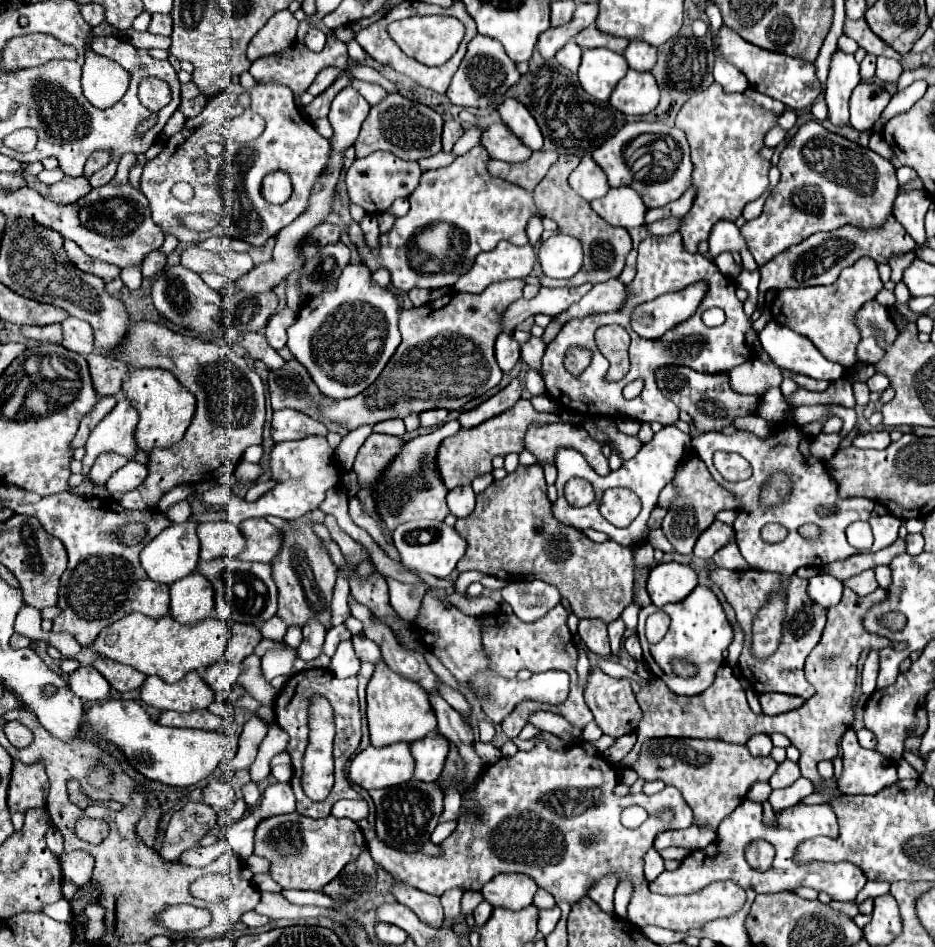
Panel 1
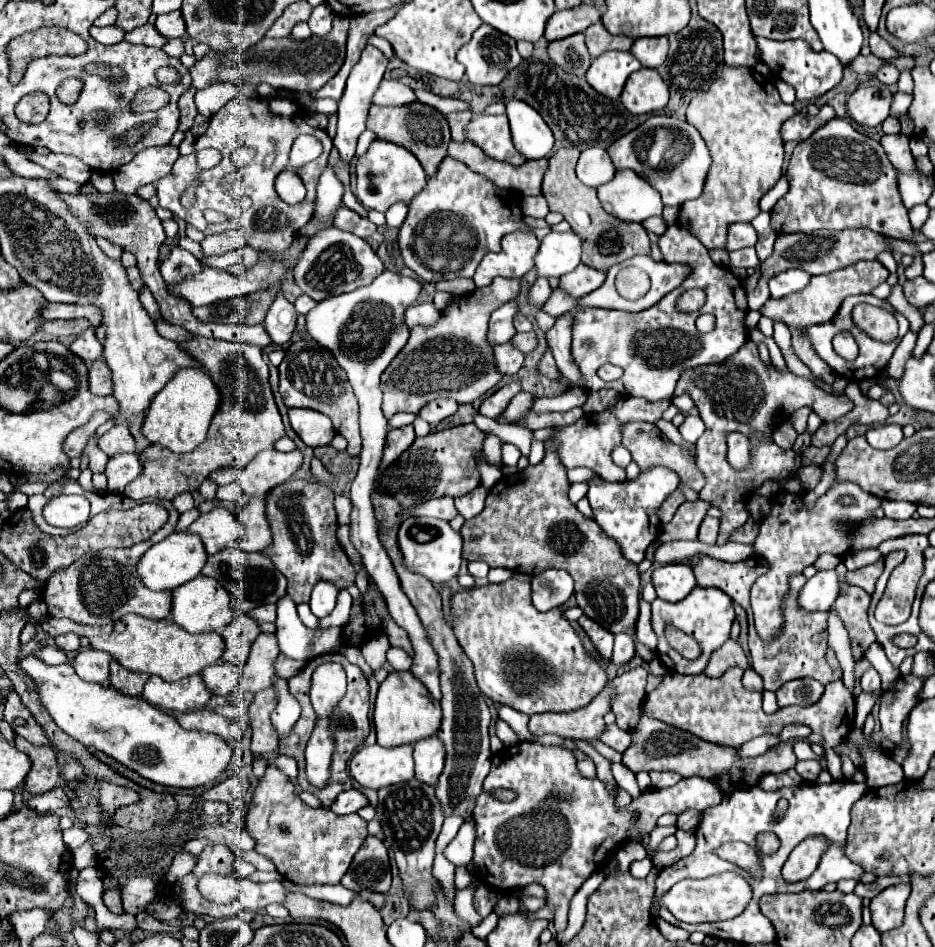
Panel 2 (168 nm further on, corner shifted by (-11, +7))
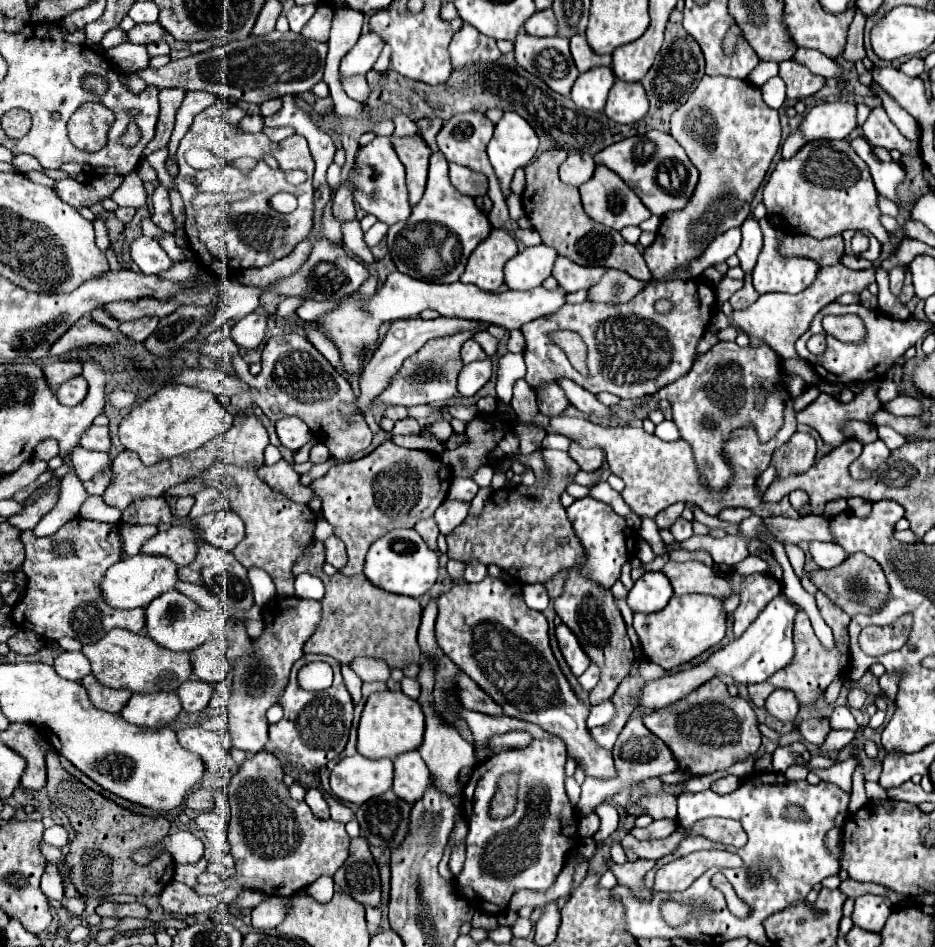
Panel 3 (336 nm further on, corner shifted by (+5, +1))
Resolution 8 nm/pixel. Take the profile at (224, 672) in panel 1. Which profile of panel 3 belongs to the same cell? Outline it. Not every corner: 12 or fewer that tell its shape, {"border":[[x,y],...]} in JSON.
{"border":[[192,678],[178,688],[182,708],[200,712],[208,706],[212,684]]}

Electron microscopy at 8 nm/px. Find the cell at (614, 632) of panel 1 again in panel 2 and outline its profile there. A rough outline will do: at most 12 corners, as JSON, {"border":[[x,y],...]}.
{"border":[[616,634],[612,664],[624,666],[636,656],[628,634]]}

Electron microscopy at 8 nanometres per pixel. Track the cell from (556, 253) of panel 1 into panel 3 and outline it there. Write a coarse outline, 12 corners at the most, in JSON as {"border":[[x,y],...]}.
{"border":[[522,250],[504,266],[506,286],[528,290],[552,276],[556,250]]}

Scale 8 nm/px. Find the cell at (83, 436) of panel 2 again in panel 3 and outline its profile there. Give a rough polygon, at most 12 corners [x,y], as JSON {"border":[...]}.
{"border":[[54,440],[36,446],[36,458],[48,462],[58,456],[58,444]]}

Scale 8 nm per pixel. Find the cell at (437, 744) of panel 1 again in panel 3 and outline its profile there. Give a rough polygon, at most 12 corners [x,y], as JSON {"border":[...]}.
{"border":[[418,750],[394,758],[392,790],[410,804],[420,800],[430,770]]}

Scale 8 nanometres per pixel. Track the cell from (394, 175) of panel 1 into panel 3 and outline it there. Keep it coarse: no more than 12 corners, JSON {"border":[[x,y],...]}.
{"border":[[388,136],[354,156],[354,202],[388,226],[410,216]]}

